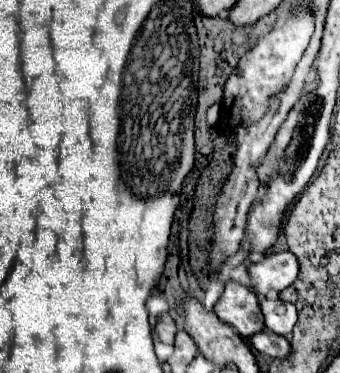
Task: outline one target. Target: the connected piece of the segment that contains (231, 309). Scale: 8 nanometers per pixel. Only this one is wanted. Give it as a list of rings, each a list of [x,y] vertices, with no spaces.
[[[226,282],[224,294],[214,306],[216,316],[230,324],[242,338],[250,338],[264,330],[264,318],[256,294],[238,282]]]

